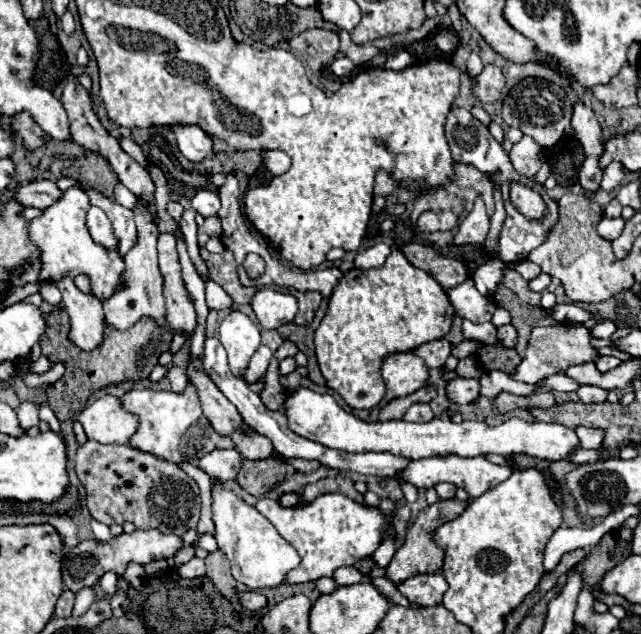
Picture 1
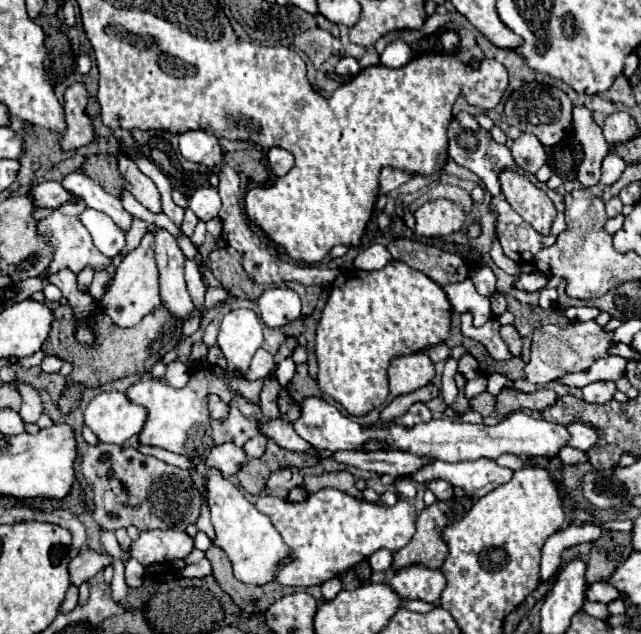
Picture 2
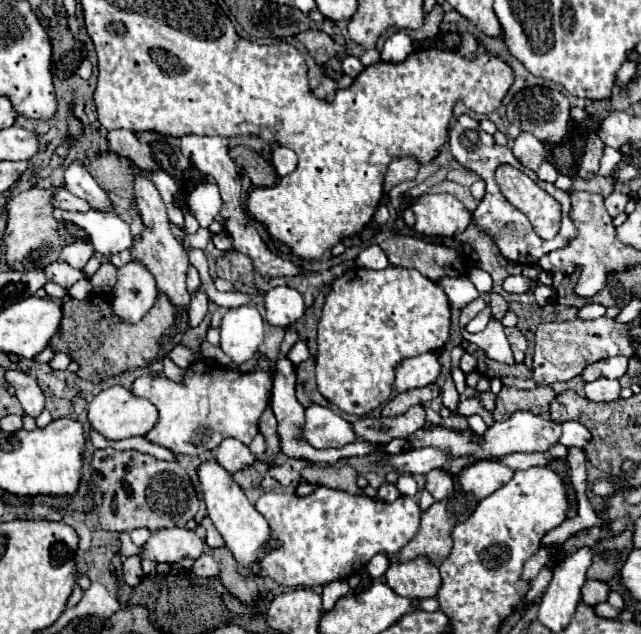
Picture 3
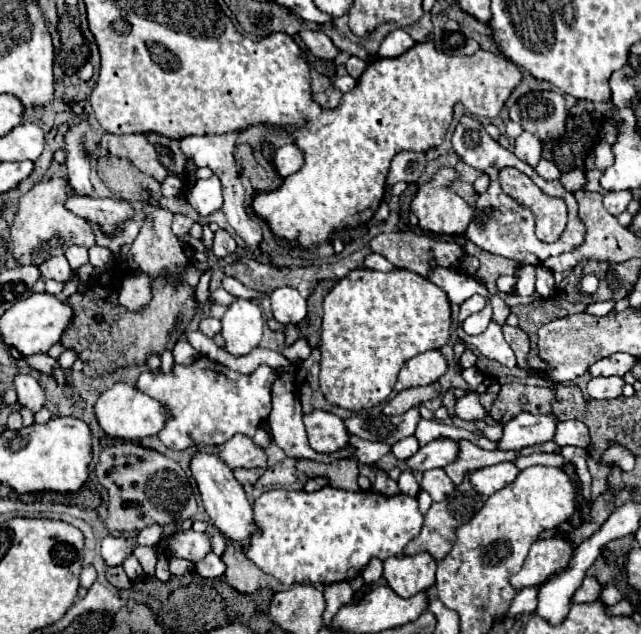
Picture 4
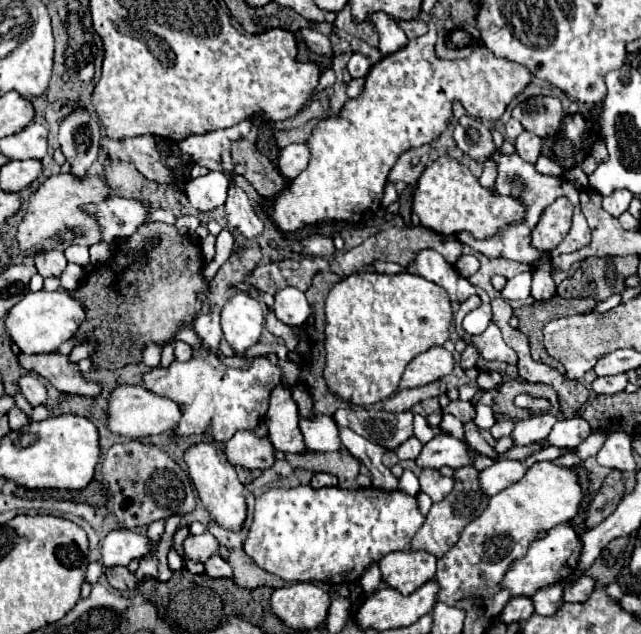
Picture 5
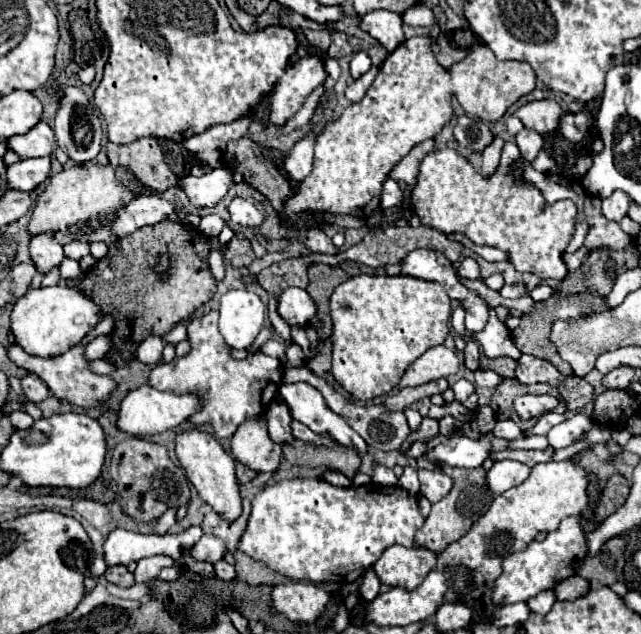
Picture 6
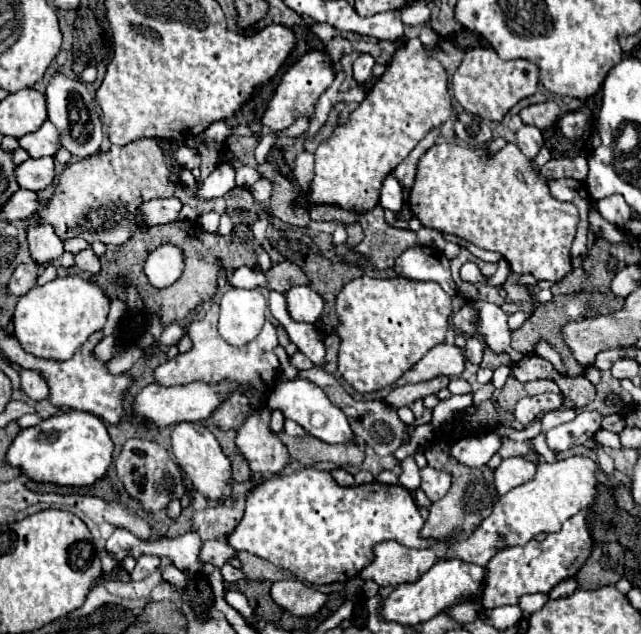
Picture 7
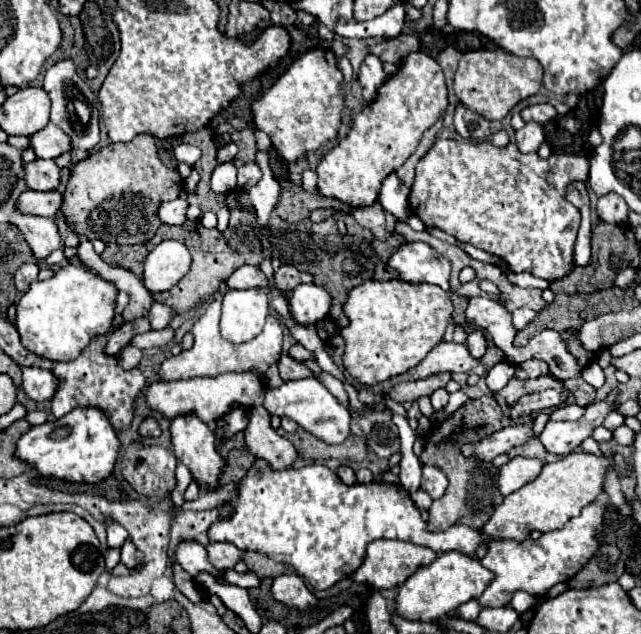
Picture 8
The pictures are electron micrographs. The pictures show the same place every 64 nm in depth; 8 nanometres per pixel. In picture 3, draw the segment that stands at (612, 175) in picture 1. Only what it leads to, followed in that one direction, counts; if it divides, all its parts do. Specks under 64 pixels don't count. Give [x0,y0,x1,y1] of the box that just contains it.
[600,148,622,178]

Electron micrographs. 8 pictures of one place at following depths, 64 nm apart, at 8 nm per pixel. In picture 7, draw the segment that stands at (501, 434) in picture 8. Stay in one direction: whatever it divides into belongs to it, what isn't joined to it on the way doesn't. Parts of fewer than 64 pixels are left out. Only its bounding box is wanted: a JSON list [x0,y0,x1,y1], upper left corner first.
[448,432,502,468]

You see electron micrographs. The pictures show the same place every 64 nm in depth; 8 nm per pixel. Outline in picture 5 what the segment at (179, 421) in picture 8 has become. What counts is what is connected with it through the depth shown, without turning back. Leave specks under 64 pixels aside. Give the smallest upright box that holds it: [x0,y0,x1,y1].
[184,442,248,530]

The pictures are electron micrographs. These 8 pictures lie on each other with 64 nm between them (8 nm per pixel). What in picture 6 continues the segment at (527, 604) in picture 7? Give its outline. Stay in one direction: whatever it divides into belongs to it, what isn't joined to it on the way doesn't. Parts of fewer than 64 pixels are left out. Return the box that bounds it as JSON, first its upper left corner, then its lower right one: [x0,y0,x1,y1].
[526,590,556,614]

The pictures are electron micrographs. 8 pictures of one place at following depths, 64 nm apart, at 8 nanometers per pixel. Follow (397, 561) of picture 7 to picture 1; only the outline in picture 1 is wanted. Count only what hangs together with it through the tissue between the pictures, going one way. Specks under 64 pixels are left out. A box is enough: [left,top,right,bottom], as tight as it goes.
[398,572,448,606]

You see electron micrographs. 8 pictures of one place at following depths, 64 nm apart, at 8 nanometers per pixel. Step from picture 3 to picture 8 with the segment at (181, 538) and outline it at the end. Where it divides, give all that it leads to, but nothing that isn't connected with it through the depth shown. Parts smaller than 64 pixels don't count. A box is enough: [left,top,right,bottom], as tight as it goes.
[206,542,242,570]

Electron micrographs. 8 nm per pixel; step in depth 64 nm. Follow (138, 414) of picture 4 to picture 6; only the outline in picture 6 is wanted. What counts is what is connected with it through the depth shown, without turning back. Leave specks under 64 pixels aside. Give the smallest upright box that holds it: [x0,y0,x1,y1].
[116,384,200,436]

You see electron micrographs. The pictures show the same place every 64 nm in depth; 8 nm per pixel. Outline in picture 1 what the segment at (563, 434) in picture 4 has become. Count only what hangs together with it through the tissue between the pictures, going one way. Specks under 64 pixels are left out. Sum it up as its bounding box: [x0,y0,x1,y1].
[576,426,604,448]

